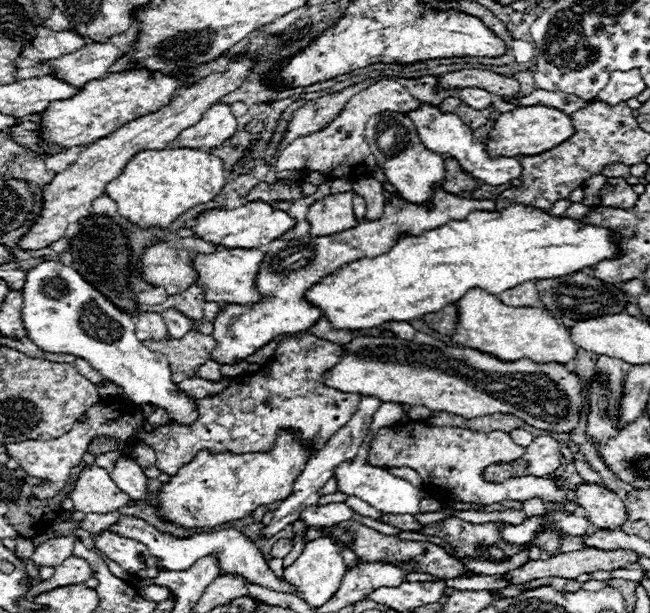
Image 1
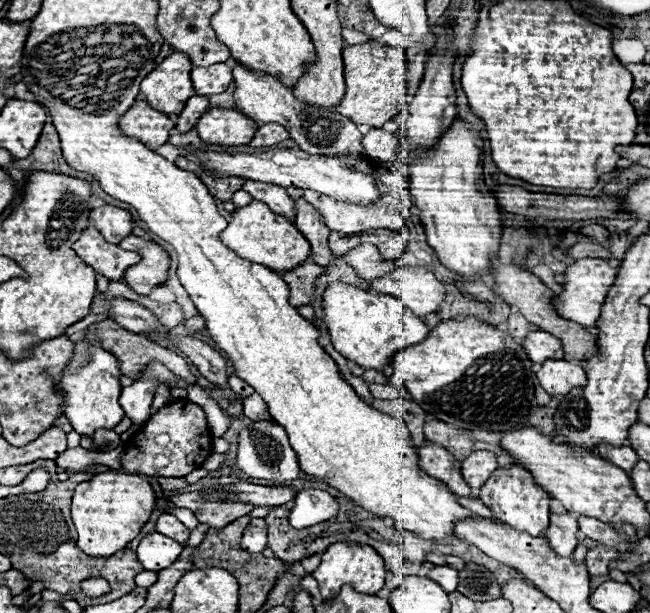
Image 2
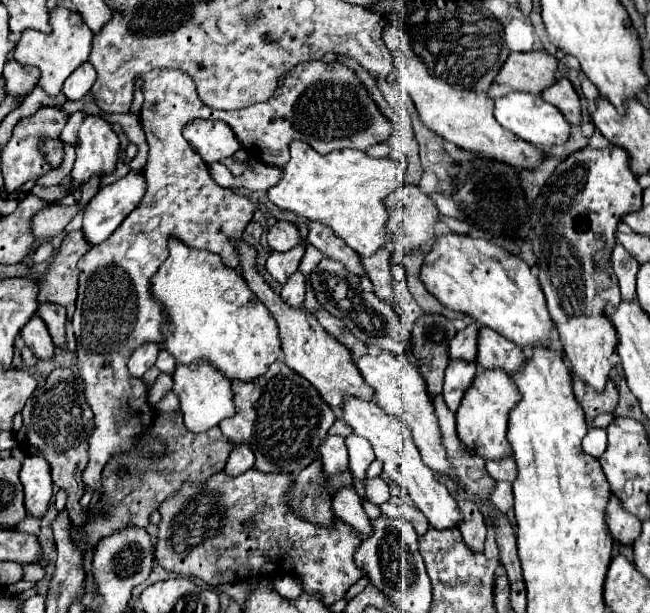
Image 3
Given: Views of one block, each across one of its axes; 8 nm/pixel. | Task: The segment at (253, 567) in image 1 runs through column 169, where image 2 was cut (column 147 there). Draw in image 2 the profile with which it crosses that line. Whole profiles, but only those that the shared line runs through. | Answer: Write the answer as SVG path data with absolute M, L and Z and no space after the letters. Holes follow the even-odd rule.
M150 532L142 538L136 554L138 554L138 560L144 564L144 570L158 572L158 570L174 564L182 550L184 550L184 546L178 544L176 540L160 534L160 532Z

